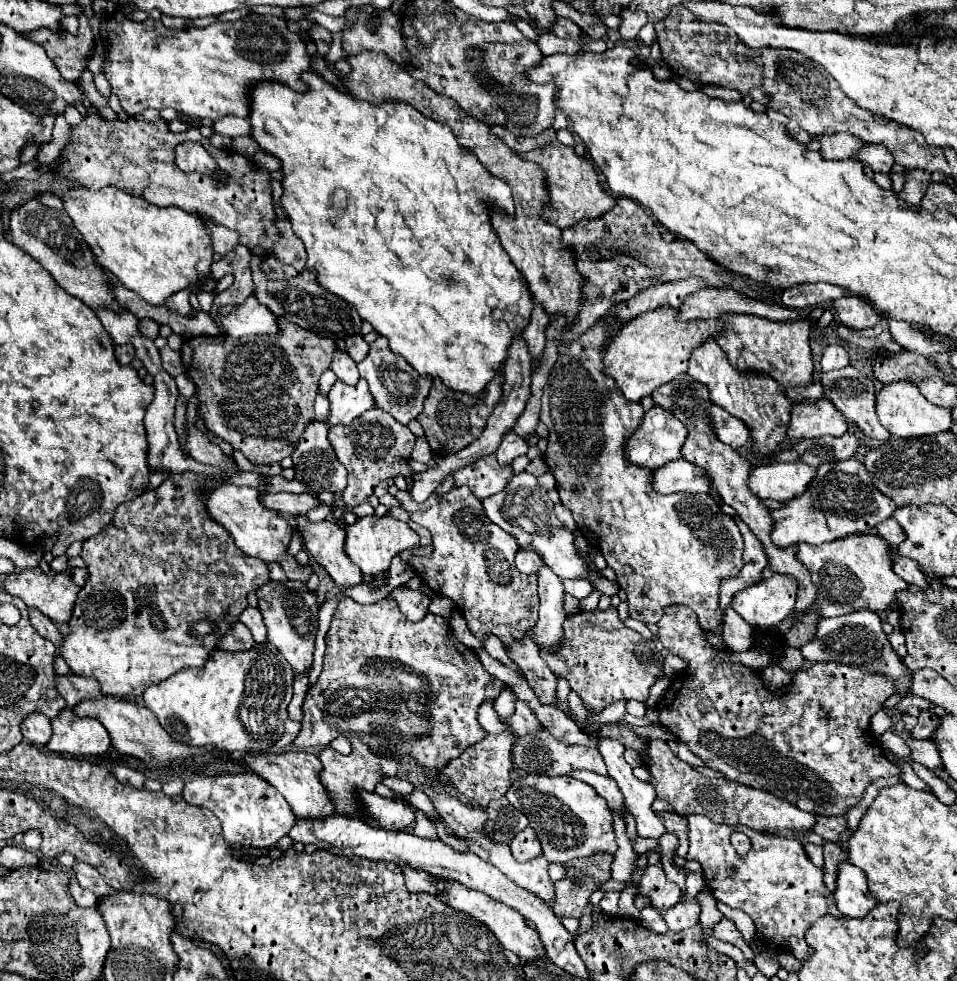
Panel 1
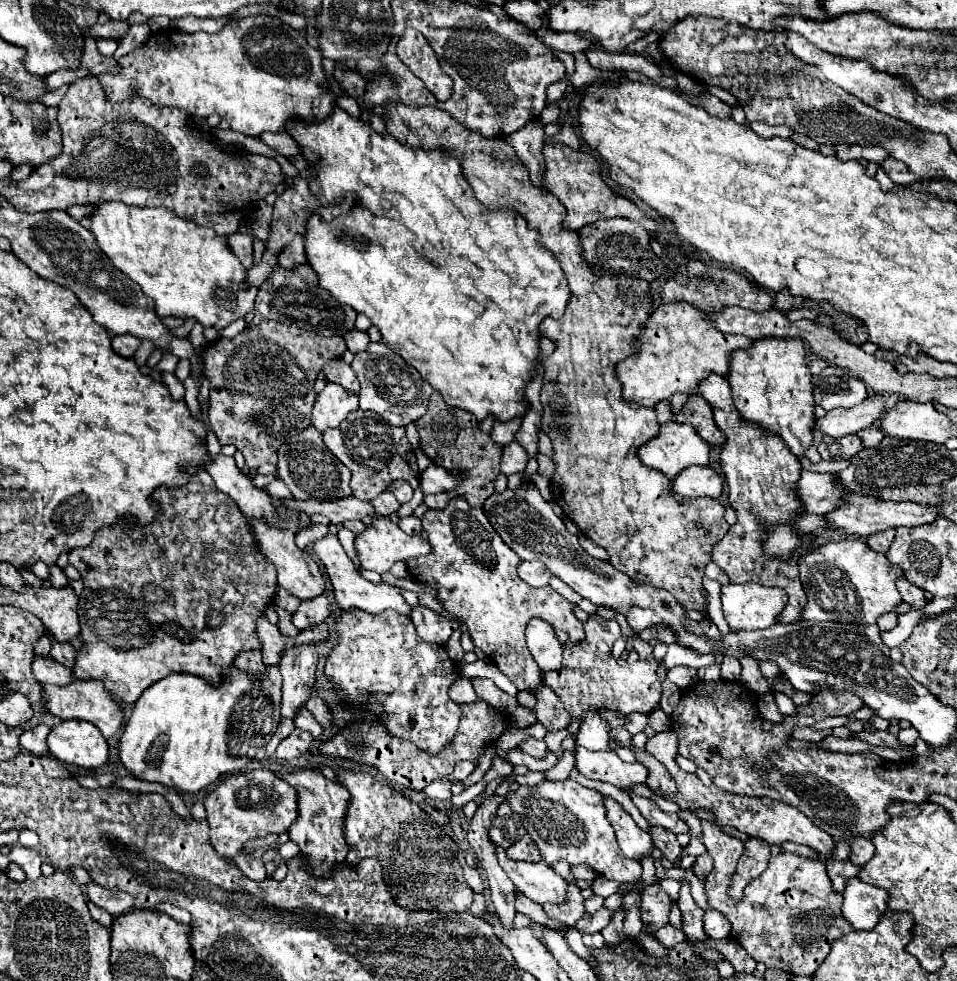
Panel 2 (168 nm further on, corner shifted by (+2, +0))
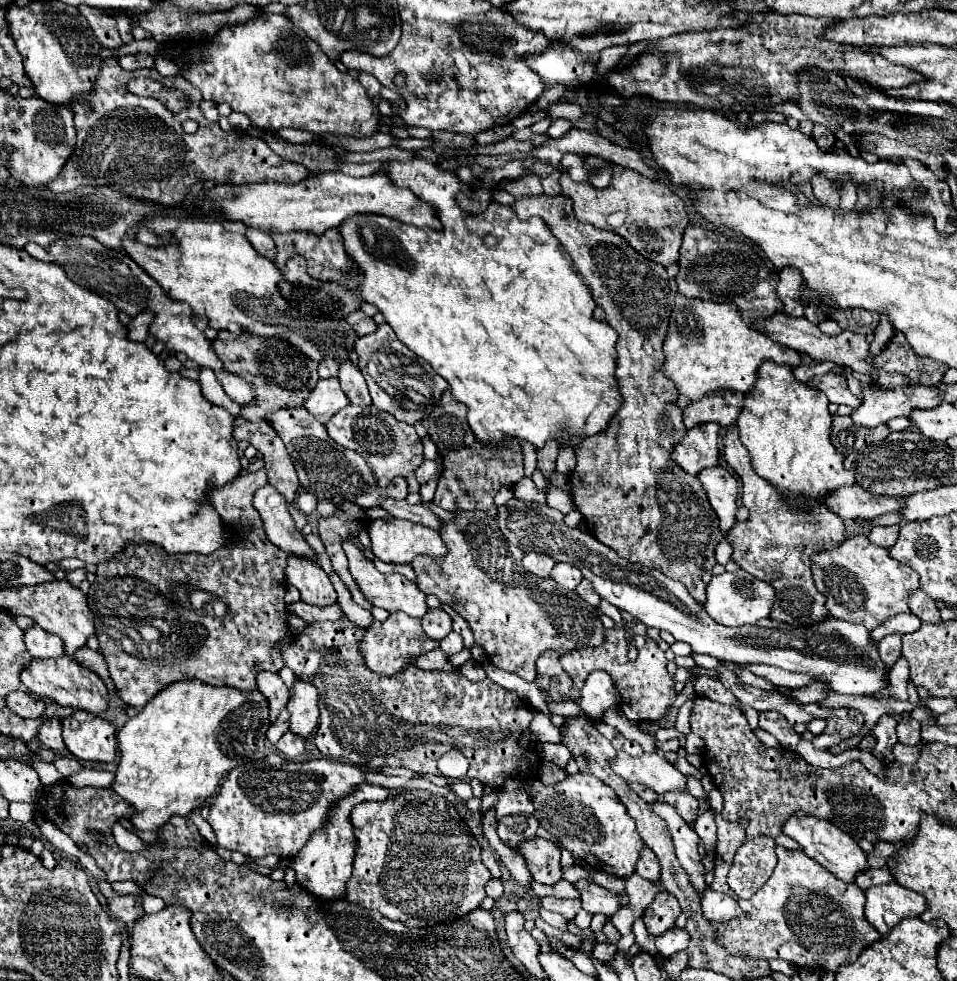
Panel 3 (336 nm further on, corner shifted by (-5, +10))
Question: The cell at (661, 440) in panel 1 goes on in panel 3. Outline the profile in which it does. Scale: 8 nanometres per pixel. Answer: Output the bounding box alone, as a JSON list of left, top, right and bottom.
[672,423,720,475]

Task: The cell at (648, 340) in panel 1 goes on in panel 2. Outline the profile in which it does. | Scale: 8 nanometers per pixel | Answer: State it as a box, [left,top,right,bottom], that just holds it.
[617,303,751,407]

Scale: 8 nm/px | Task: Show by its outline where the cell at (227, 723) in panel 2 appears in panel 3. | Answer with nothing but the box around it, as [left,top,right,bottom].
[112,681,268,831]

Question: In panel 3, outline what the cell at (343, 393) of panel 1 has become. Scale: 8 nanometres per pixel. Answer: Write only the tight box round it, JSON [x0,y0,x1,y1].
[304,377,348,425]

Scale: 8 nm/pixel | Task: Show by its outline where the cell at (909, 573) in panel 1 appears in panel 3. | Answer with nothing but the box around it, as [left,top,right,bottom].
[910,589,940,623]

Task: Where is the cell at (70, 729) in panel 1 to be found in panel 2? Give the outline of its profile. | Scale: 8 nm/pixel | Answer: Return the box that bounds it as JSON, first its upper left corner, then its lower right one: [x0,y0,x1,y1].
[47,721,107,767]

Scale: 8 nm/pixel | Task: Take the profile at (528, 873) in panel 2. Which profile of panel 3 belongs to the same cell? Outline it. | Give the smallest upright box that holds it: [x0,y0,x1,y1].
[574,879,622,917]

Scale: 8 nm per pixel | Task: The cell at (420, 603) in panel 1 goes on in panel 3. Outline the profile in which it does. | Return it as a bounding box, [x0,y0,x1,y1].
[422,609,452,641]

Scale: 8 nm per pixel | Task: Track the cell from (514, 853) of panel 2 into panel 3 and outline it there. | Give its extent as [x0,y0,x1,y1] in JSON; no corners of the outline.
[518,839,562,885]

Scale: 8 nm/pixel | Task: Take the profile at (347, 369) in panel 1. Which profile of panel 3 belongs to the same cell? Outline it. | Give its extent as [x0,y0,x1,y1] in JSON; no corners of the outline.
[338,361,370,405]

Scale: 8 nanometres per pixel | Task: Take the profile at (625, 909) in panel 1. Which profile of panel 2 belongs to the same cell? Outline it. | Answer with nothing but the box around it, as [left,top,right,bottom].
[577,907,613,933]

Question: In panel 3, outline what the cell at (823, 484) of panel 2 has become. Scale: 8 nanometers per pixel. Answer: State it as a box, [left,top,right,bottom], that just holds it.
[826,485,906,519]

